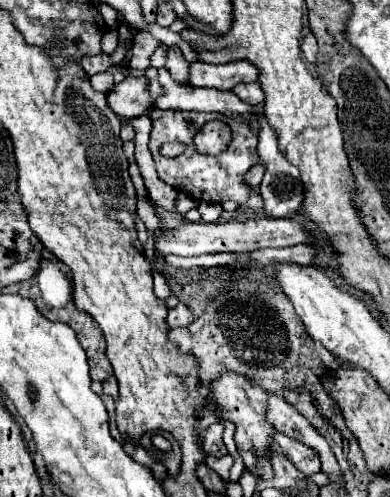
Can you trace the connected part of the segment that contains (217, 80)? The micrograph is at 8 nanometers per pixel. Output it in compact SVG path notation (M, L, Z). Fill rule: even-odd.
M248 60L228 62L228 64L206 64L206 62L194 62L190 64L190 86L204 86L204 88L216 88L216 90L230 90L232 86L240 82L256 82L258 80L258 68L252 66Z

